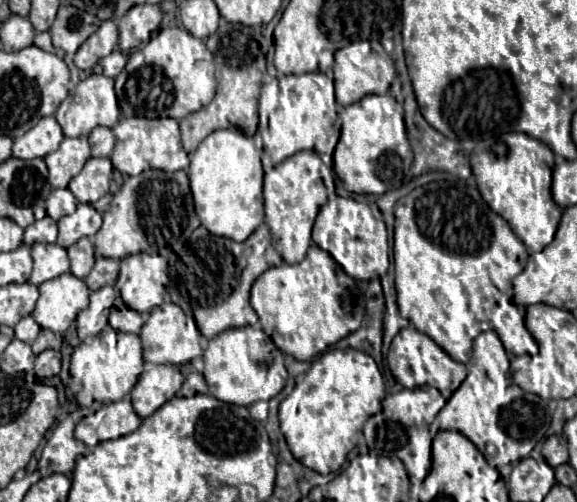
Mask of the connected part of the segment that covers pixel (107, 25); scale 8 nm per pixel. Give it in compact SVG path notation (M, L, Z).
M104 21L94 35L90 35L90 41L86 41L78 53L74 55L74 63L80 69L92 69L102 57L112 53L118 45L118 29L114 21Z

